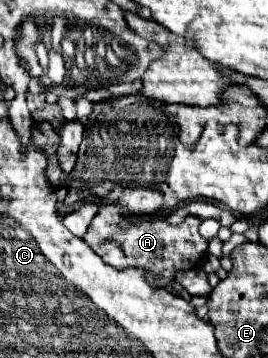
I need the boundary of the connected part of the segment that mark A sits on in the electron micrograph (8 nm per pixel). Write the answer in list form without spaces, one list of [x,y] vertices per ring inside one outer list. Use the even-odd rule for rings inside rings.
[[[103,209],[105,213],[97,213],[95,219],[91,221],[85,241],[87,245],[111,267],[115,269],[125,269],[125,267],[137,267],[149,271],[149,281],[157,287],[169,285],[173,279],[175,271],[183,269],[193,269],[197,267],[209,247],[209,241],[201,237],[199,225],[201,219],[195,215],[189,215],[181,225],[169,225],[163,219],[141,219],[137,223],[129,223],[123,227],[121,223],[113,223],[111,209]],[[179,233],[179,235],[177,235]]]

